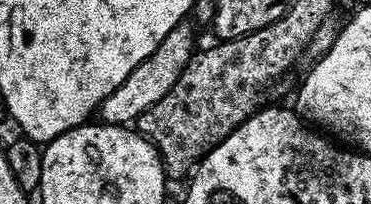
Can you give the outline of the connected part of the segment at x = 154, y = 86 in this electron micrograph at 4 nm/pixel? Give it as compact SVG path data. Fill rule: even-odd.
M186 20L175 24L175 28L171 28L171 32L163 36L163 44L159 44L159 48L155 48L155 52L151 52L151 56L147 56L147 60L143 60L143 64L139 64L139 68L135 68L135 72L131 72L131 76L127 76L127 80L123 80L123 84L119 84L115 92L111 92L111 96L104 98L99 107L102 123L111 126L136 123L140 114L151 108L151 104L163 100L163 96L167 96L167 92L175 88L175 80L179 80L183 68L187 68L195 53L191 22Z

